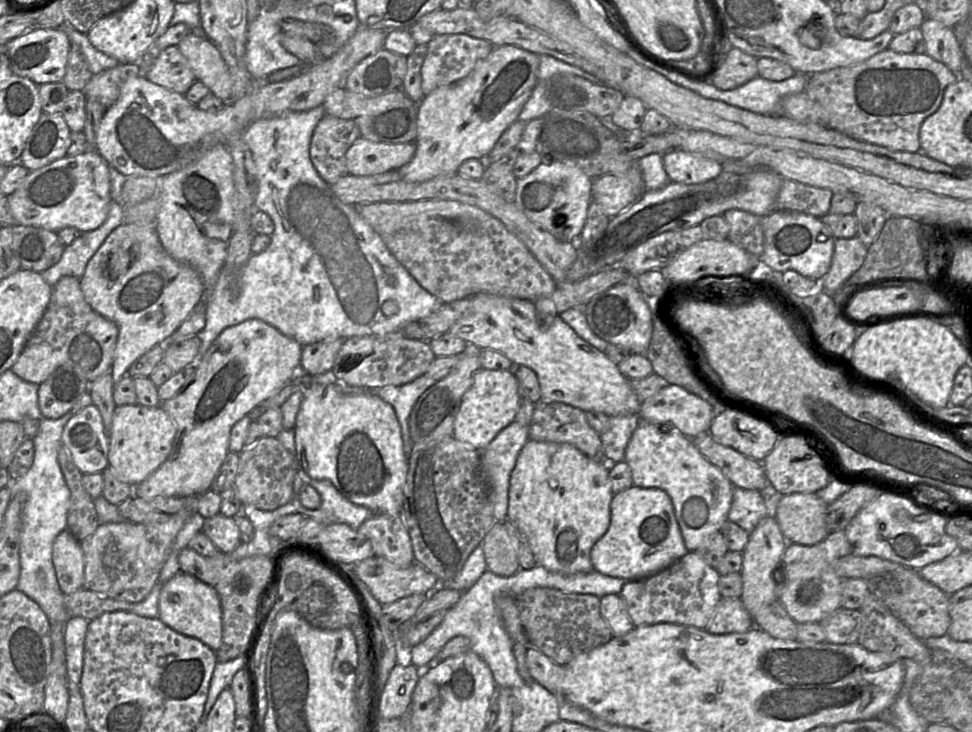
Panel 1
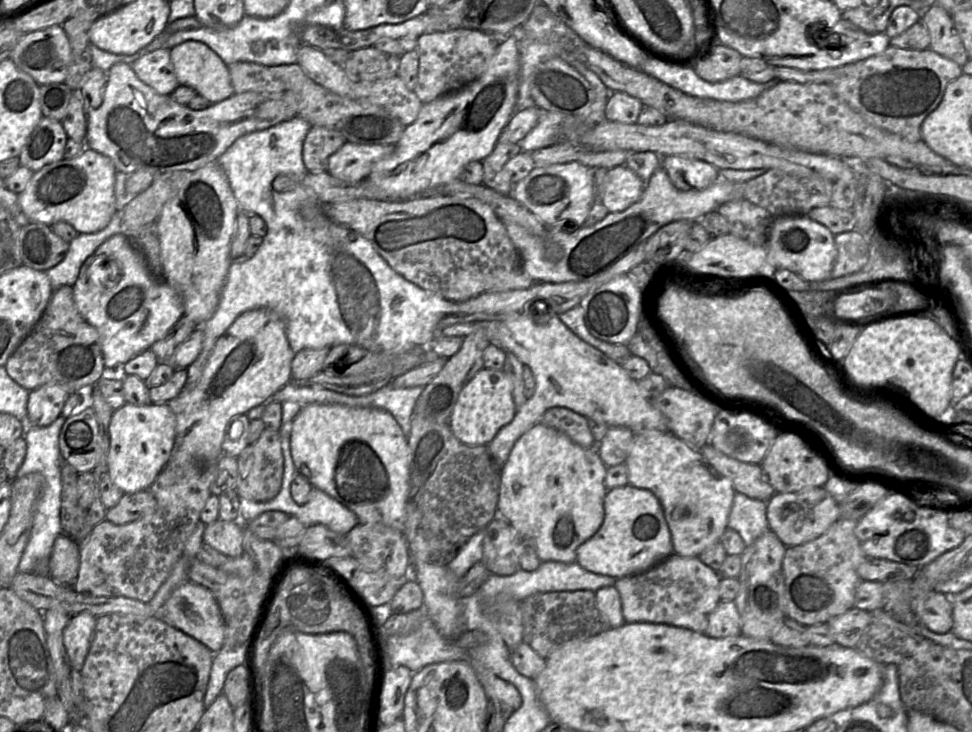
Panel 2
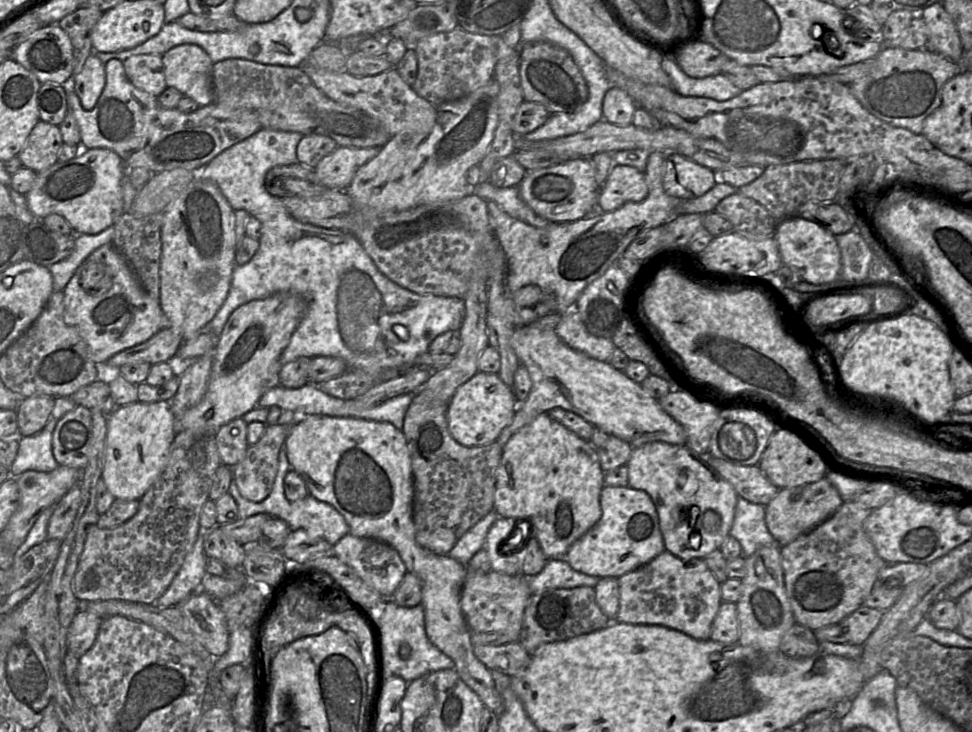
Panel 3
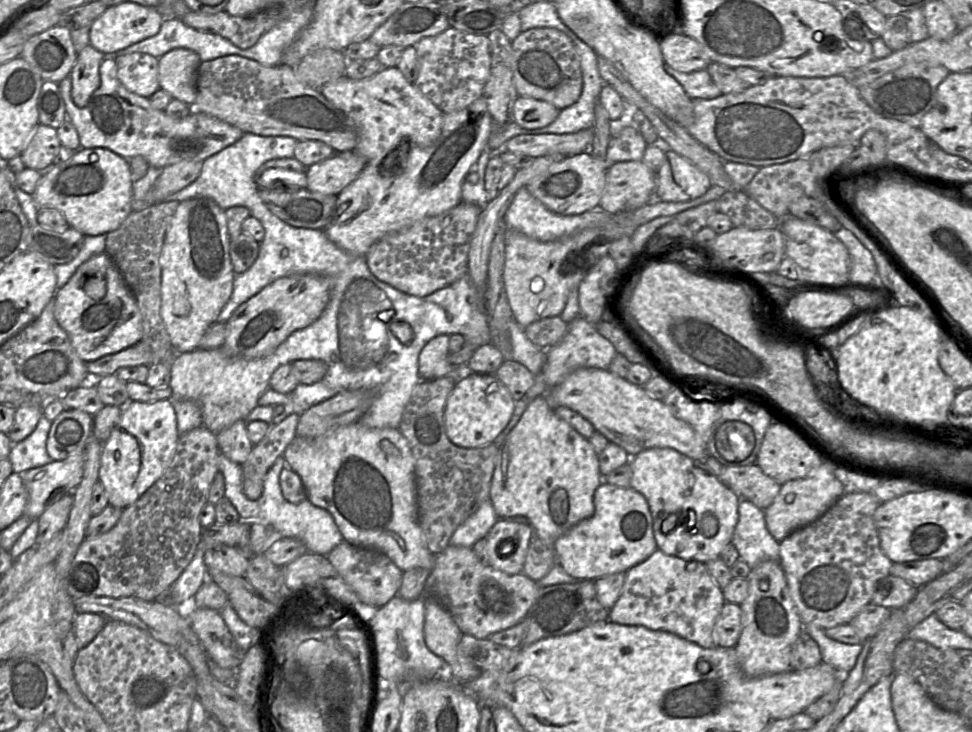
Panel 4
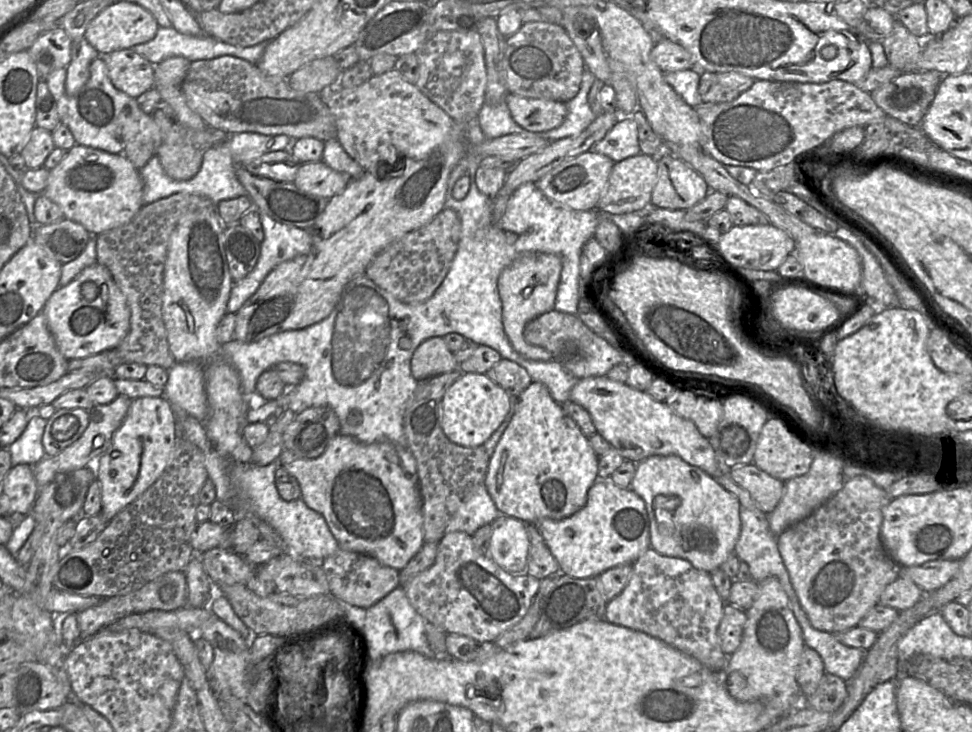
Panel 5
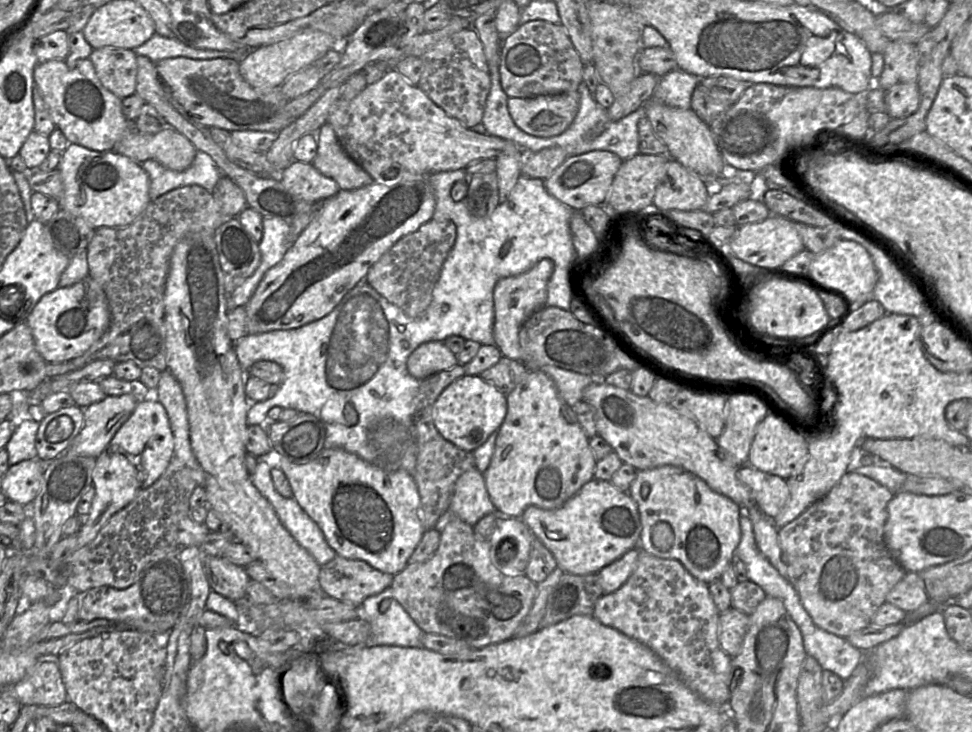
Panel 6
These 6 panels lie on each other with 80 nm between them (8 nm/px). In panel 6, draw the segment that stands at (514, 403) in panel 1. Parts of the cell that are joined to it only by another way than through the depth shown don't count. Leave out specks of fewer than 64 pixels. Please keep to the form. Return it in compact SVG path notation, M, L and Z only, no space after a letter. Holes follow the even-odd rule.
M463 375L448 385L438 396L433 407L433 420L439 433L458 448L473 452L504 421L507 413L506 395L480 375Z

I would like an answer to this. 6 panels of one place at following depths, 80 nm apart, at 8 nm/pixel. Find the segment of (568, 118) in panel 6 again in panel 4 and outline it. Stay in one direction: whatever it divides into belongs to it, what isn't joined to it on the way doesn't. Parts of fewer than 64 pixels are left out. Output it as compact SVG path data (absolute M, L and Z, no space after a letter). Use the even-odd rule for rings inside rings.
M519 96L513 106L513 121L524 129L539 129L554 122L559 113L551 103Z

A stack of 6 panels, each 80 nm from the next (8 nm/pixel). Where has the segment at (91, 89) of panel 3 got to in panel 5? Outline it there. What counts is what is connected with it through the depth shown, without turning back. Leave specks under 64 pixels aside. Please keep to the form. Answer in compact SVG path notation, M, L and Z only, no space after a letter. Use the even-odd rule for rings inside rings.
M72 40L71 61L66 67L66 93L69 96L77 94L87 83L90 77L90 65L100 56L100 53L86 40Z

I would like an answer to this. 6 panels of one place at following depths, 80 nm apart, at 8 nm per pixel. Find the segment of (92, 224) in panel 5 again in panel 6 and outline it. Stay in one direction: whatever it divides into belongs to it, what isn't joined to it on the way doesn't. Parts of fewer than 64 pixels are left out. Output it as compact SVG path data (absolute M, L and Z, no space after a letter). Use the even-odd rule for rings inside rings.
M69 143L58 170L63 181L60 208L86 220L95 230L125 227L133 223L151 202L150 179L142 165L113 150L95 151Z

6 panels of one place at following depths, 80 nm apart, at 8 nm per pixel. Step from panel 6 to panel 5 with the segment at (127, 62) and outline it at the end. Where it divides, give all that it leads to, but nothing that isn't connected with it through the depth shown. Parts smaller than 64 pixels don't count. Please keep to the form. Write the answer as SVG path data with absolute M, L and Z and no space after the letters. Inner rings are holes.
M122 49L100 54L116 89L137 98L155 86L155 65L134 50Z

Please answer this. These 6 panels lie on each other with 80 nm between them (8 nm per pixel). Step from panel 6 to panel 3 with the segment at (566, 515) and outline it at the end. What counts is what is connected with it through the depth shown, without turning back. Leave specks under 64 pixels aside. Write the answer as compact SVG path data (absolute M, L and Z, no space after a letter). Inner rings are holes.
M605 485L600 494L600 507L599 521L574 541L563 557L575 571L599 578L619 578L665 551L656 508L646 492L629 486Z

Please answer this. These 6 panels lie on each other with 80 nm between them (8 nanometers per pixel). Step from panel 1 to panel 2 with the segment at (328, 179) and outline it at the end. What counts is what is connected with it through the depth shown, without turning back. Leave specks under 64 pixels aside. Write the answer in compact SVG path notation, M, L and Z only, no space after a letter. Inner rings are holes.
M319 126L311 127L302 148L303 163L308 172L326 172L329 157L344 143L346 139L338 131Z

